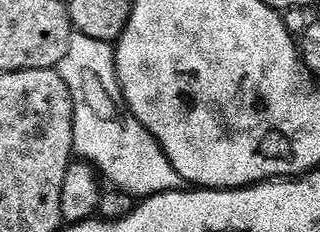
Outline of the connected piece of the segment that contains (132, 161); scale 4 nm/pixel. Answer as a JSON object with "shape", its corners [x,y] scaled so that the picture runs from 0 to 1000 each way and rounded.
{"shape":[[[250,147],[228,168],[225,233],[225,267],[250,284],[250,319],[269,353],[250,397],[272,435],[266,474],[241,470],[228,496],[228,668],[306,724],[313,716],[316,754],[325,750],[359,815],[406,832],[416,849],[459,853],[497,832],[559,823],[572,806],[575,767],[534,703],[488,586],[422,522],[394,522],[394,534],[344,517],[356,483],[344,470],[338,427],[309,418],[294,392],[313,349],[359,332],[359,203],[334,172],[281,168]]]}

